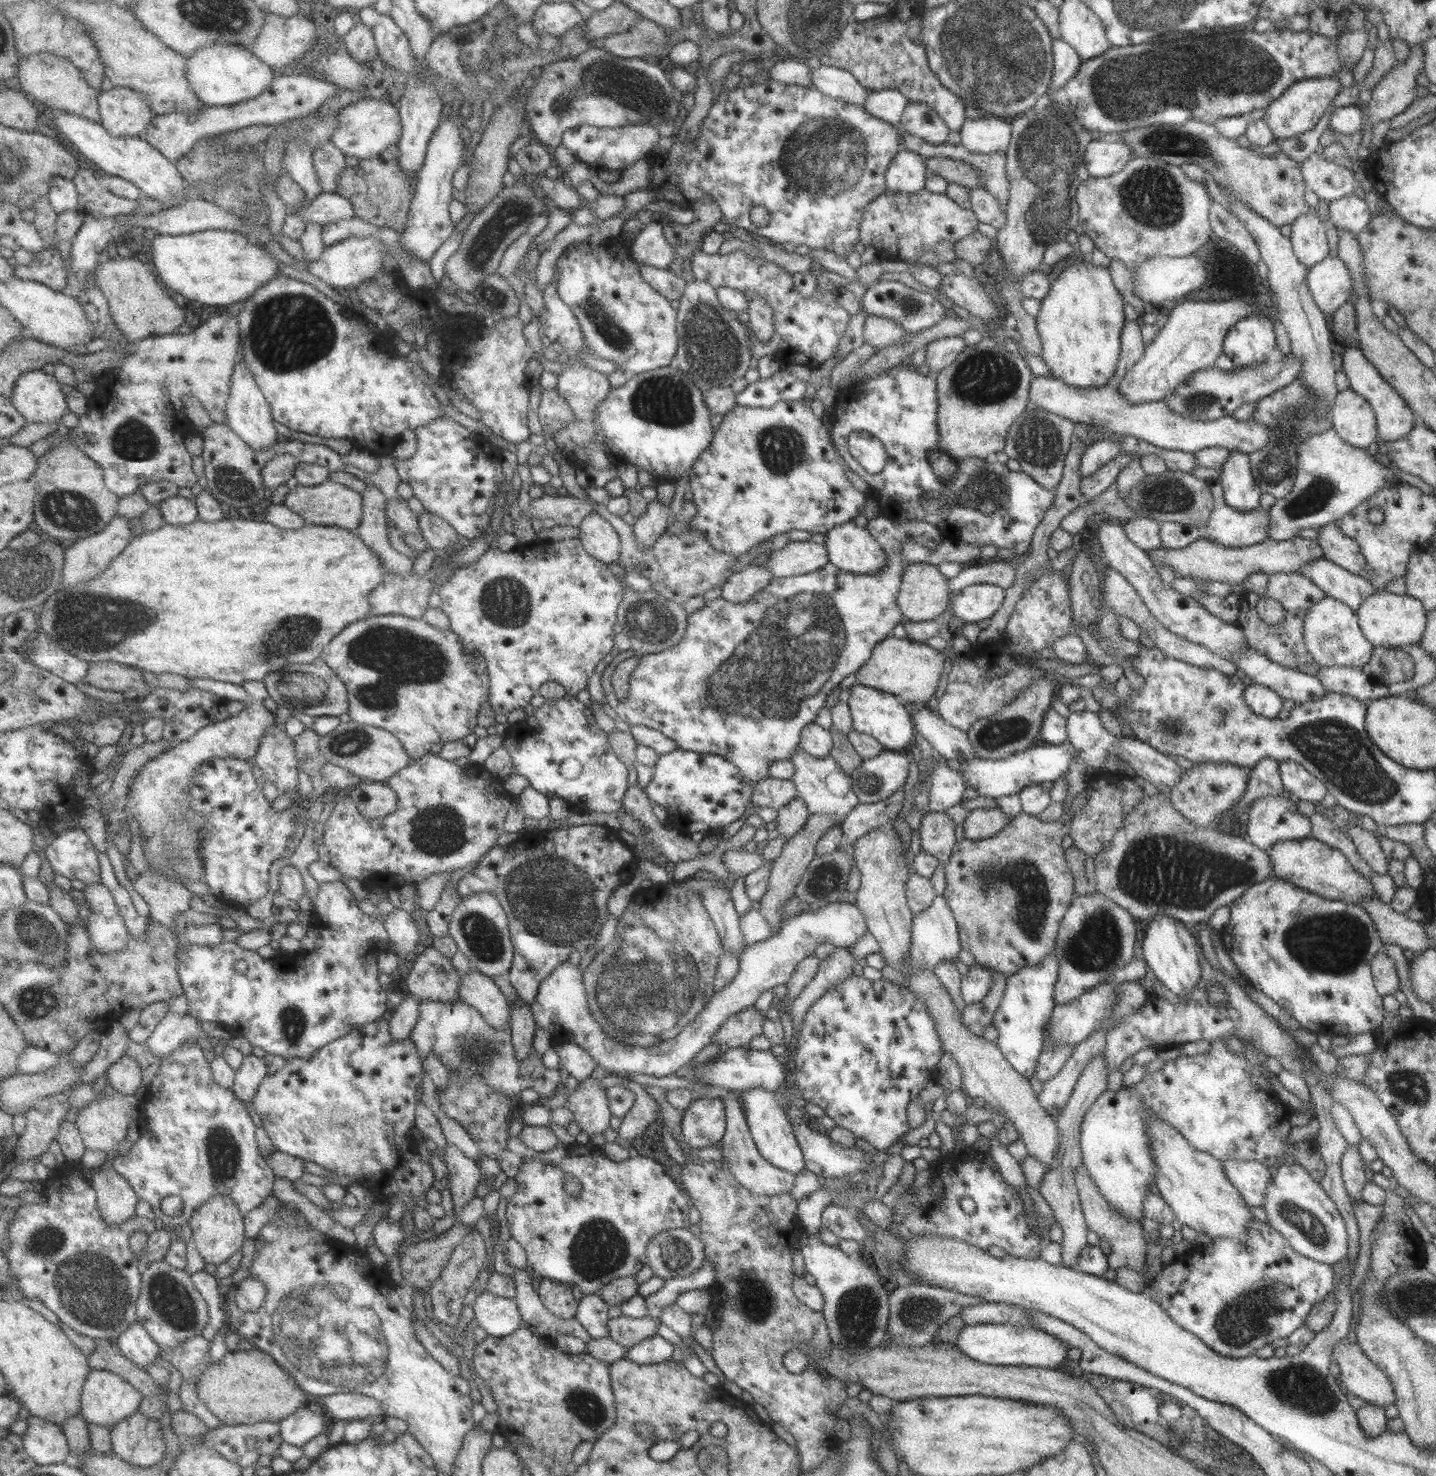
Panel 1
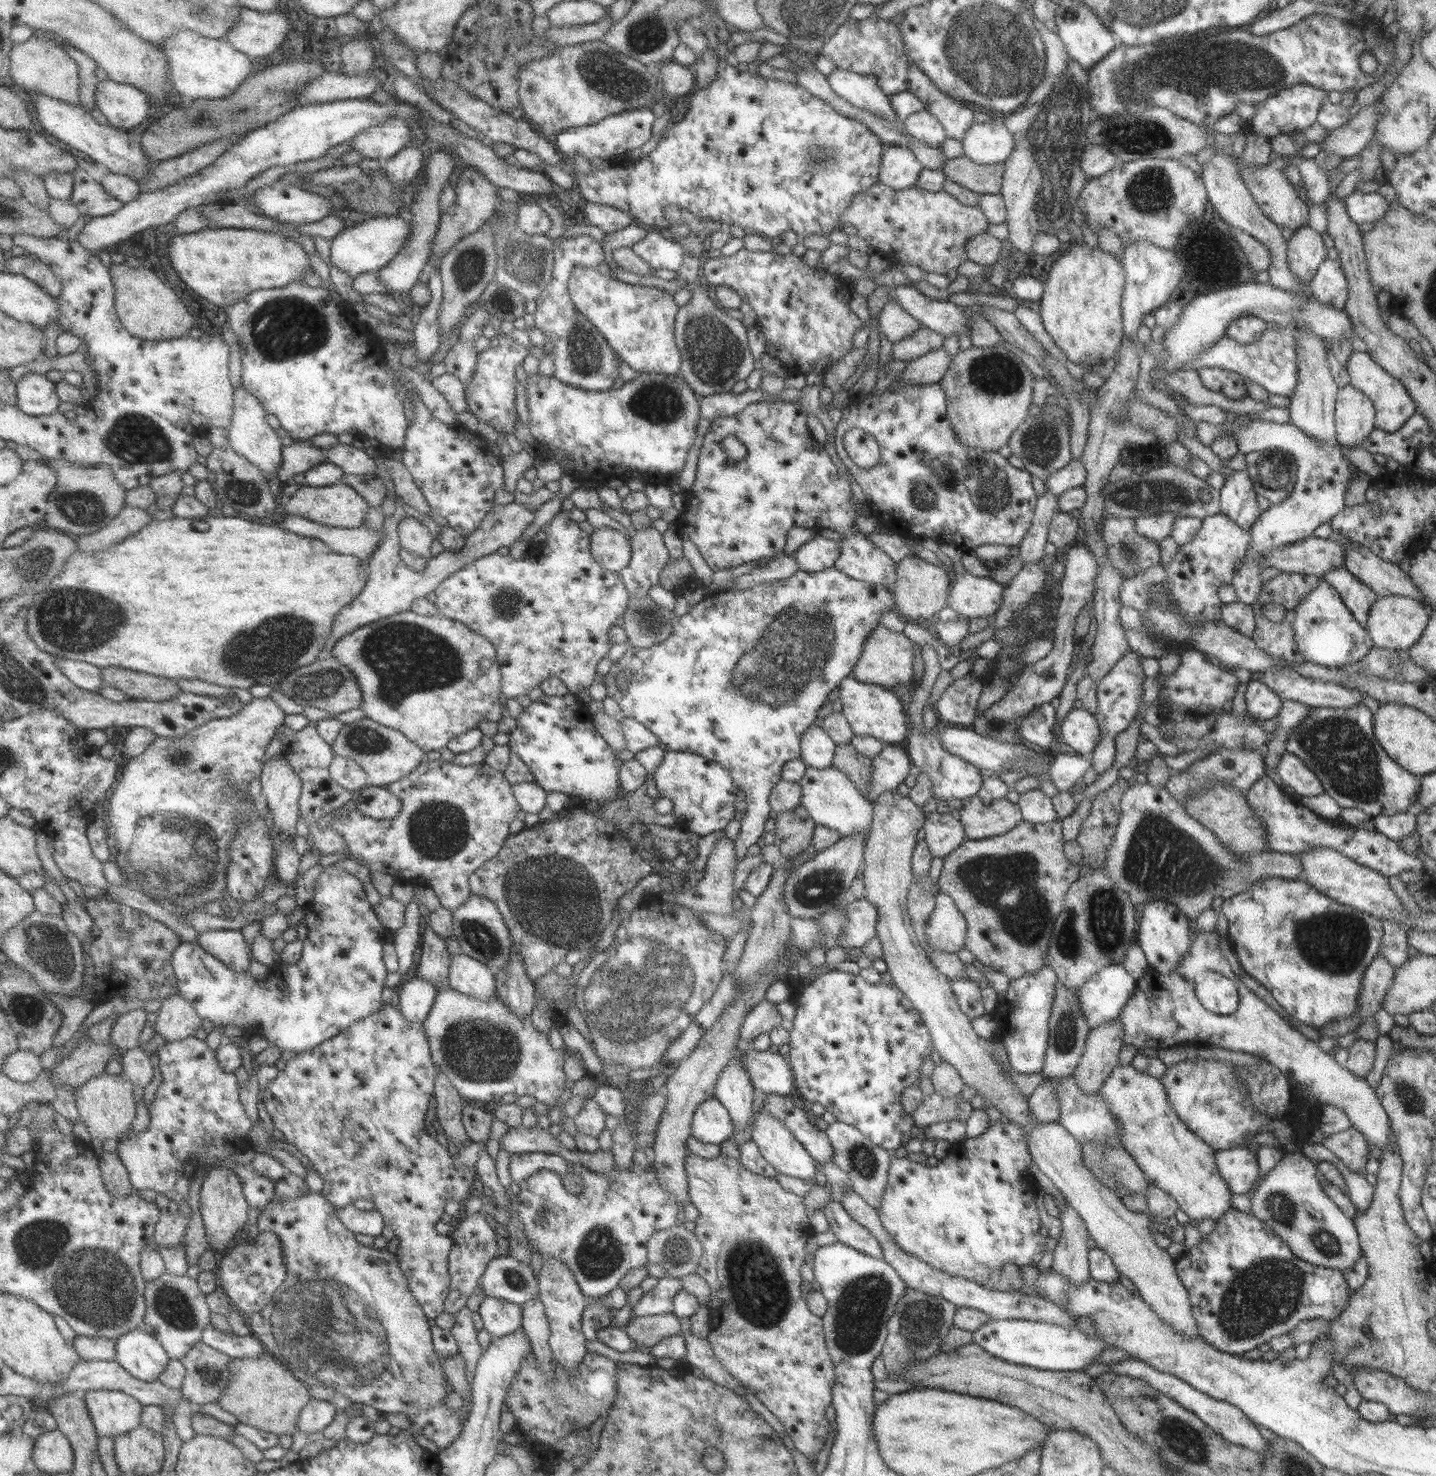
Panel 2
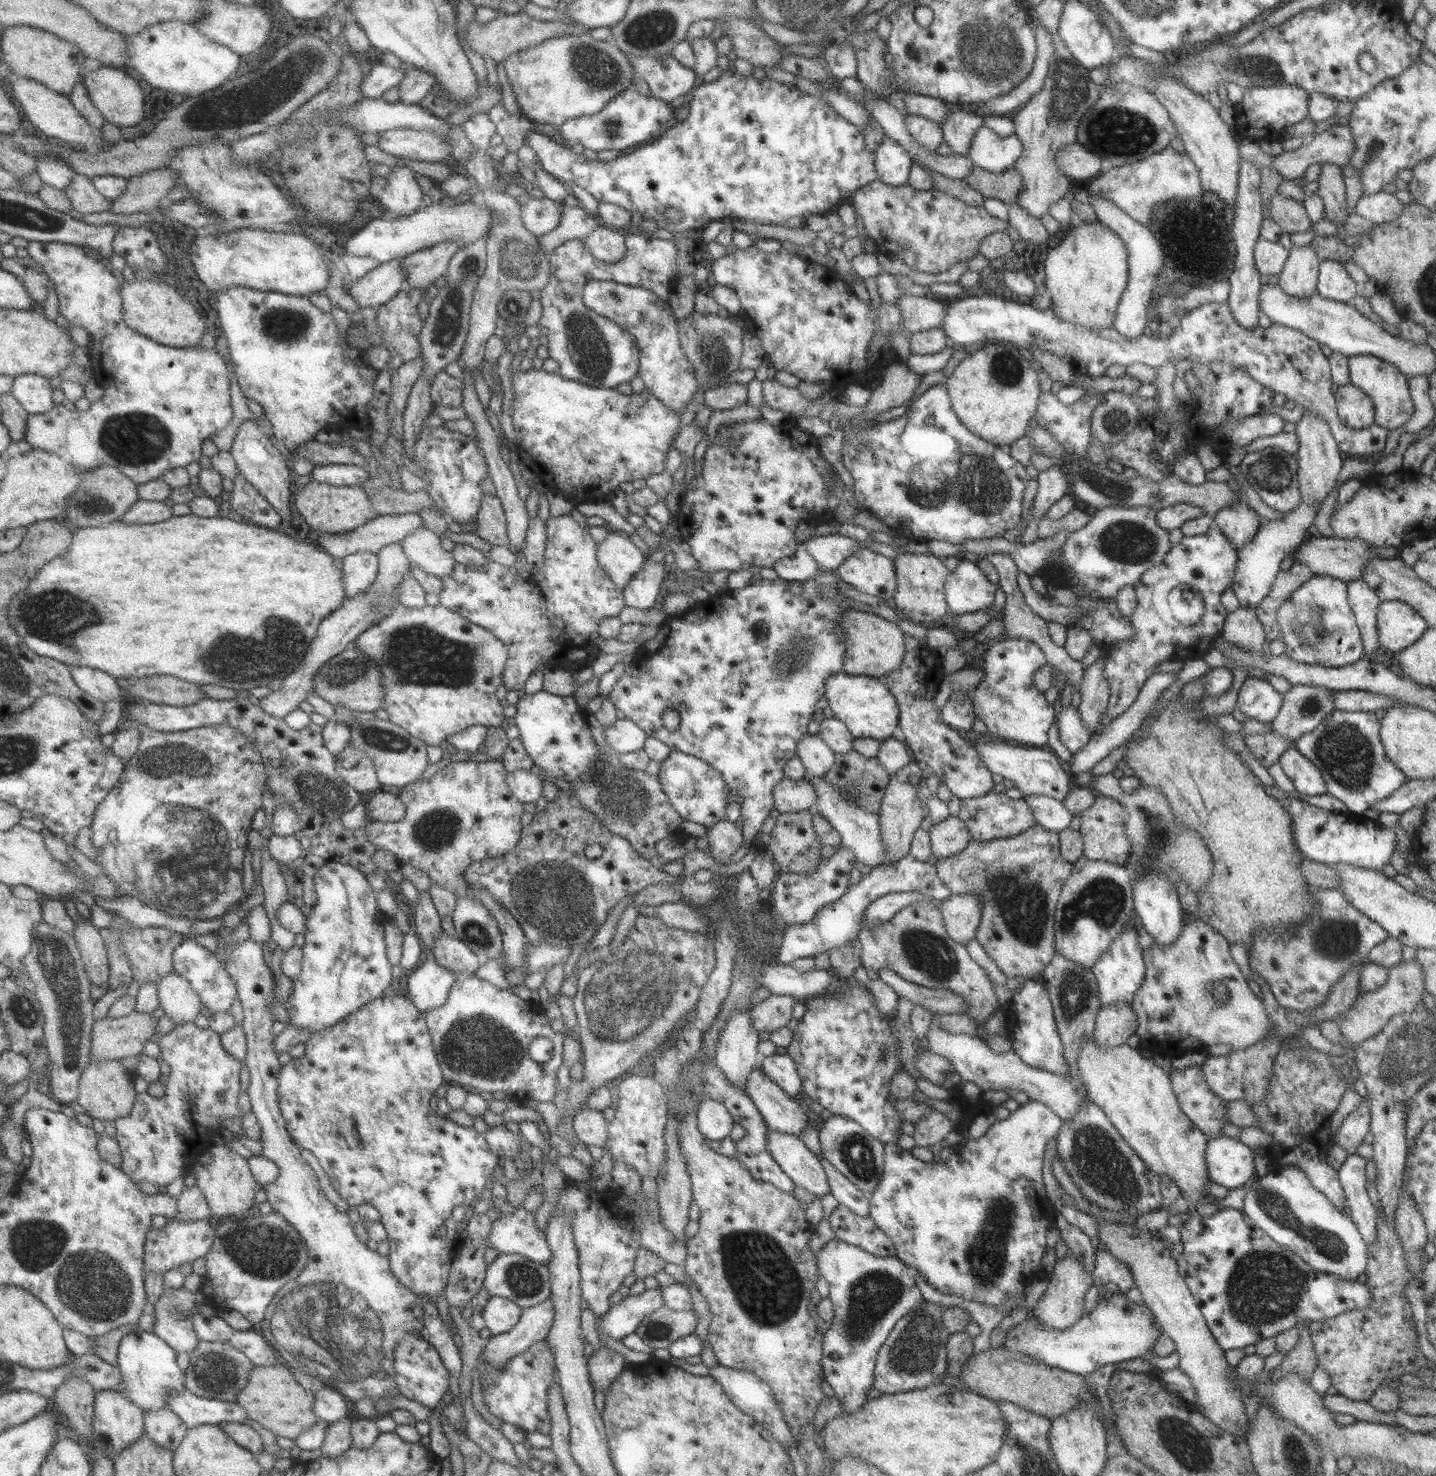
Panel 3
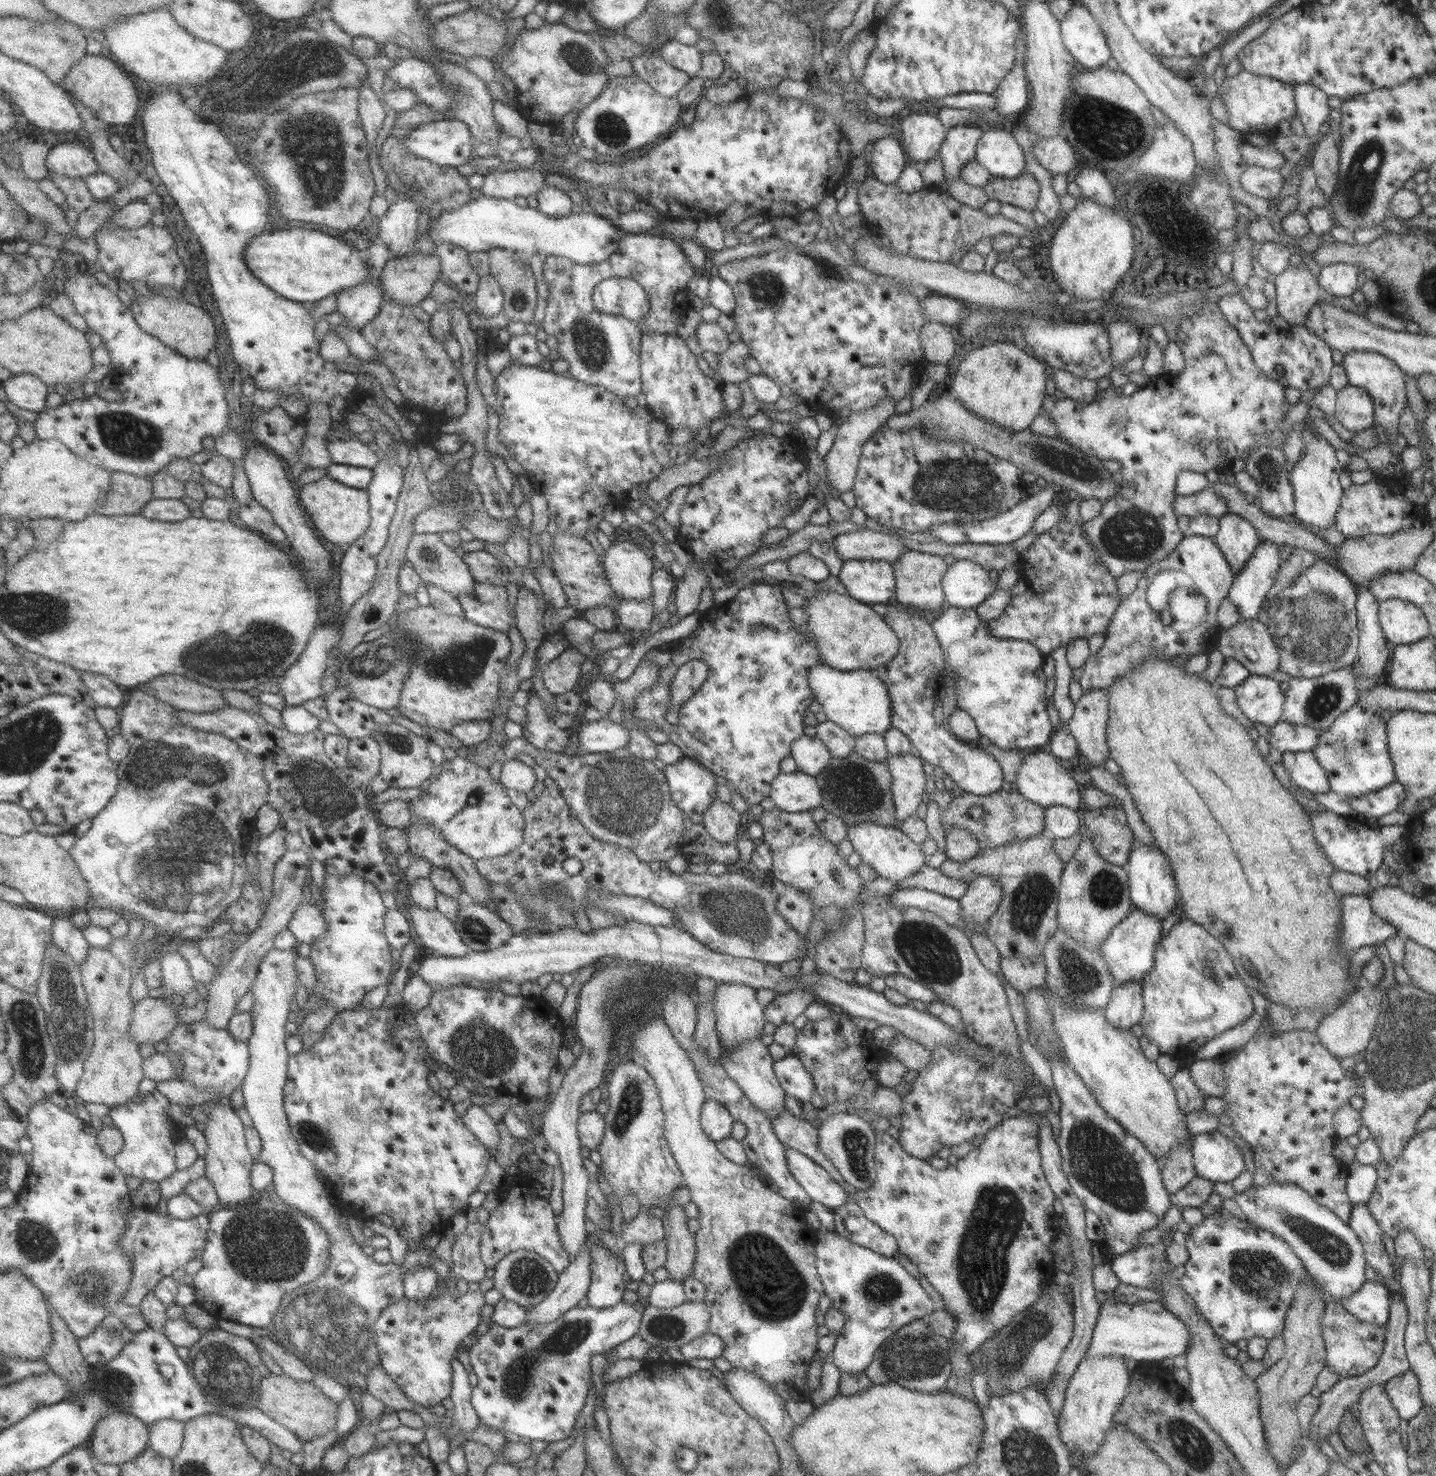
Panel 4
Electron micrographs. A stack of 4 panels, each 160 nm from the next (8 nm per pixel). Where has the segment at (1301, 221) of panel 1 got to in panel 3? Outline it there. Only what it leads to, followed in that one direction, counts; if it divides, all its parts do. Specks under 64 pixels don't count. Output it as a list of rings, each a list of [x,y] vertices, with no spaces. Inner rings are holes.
[[[1293,245],[1278,274],[1277,286],[1291,298],[1313,296],[1316,293],[1320,261],[1311,245]]]

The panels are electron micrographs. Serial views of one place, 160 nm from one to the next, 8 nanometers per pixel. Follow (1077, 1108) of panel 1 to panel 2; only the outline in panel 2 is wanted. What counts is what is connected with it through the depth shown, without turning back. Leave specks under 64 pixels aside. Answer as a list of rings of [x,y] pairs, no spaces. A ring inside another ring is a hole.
[[[1120,1020],[1102,1024],[1087,1033],[1084,1051],[1070,1074],[1083,1094],[1096,1094],[1109,1073],[1118,1065],[1117,1053],[1121,1041]],[[1067,1202],[1063,1208],[1059,1209],[1058,1218],[1061,1234],[1052,1252],[1053,1262],[1050,1268],[1055,1270],[1059,1276],[1063,1276],[1065,1282],[1079,1286],[1090,1278],[1087,1229],[1077,1211]]]

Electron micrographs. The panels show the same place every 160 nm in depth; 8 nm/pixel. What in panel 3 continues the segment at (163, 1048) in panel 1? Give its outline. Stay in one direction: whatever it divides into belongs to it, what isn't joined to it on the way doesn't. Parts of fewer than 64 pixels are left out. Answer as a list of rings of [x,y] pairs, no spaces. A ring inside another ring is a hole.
[[[174,970],[159,985],[160,1006],[177,1026],[195,1022],[203,1010],[203,1001],[193,985]]]

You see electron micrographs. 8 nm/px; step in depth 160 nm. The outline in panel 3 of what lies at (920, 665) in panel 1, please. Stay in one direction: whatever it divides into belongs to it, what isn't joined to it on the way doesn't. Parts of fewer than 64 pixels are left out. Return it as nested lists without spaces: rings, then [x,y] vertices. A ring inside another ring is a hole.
[[[850,604],[838,625],[846,634],[846,651],[842,668],[845,674],[881,679],[901,666],[905,639],[903,632],[893,621],[879,617],[869,612],[867,608]]]

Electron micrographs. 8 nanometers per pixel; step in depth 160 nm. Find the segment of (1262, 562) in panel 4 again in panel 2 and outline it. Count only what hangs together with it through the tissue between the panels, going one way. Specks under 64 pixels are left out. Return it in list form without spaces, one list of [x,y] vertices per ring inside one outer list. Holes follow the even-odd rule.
[[[1253,420],[1247,424],[1209,424],[1209,422],[1194,422],[1195,437],[1201,444],[1209,446],[1216,438],[1223,437],[1225,431],[1236,442],[1236,452],[1243,456],[1248,453],[1262,452],[1263,449],[1280,449],[1291,456],[1297,466],[1292,493],[1277,504],[1270,503],[1269,508],[1260,511],[1258,520],[1249,528],[1251,542],[1246,550],[1246,556],[1238,570],[1233,573],[1230,585],[1233,586],[1237,601],[1251,604],[1261,588],[1259,558],[1263,558],[1271,549],[1282,547],[1312,534],[1313,530],[1329,522],[1344,506],[1343,498],[1350,483],[1350,478],[1356,474],[1356,468],[1344,456],[1340,445],[1324,443],[1312,439],[1308,434],[1297,430],[1289,421],[1283,424]]]

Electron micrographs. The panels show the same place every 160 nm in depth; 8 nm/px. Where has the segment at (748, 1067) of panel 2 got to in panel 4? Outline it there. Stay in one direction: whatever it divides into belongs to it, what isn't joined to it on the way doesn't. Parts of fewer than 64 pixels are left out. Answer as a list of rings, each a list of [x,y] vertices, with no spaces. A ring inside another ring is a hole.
[[[786,1054],[783,1058],[773,1061],[772,1067],[787,1096],[801,1102],[809,1101],[813,1094],[813,1081],[798,1058]]]

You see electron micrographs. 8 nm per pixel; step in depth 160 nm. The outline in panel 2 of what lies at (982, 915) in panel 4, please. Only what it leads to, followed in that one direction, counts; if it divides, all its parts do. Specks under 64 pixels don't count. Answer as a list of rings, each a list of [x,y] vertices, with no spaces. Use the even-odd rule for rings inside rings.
[[[947,894],[934,896],[935,906],[924,928],[926,945],[933,950],[957,952],[964,948],[966,922]]]

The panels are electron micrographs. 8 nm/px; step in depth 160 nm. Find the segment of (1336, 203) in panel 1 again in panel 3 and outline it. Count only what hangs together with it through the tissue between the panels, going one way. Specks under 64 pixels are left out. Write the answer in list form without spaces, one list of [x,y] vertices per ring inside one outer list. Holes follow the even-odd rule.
[[[1377,191],[1368,195],[1361,195],[1355,202],[1355,214],[1373,222],[1375,225],[1389,222],[1399,216],[1402,204],[1394,194]]]

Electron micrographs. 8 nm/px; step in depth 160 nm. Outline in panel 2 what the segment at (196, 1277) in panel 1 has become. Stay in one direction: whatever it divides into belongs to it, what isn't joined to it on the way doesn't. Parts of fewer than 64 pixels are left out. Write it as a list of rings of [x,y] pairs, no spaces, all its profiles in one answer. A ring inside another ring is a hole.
[[[209,1331],[204,1335],[202,1341],[233,1359],[258,1357],[260,1354],[268,1352],[266,1346],[253,1334],[238,1337],[228,1333]]]

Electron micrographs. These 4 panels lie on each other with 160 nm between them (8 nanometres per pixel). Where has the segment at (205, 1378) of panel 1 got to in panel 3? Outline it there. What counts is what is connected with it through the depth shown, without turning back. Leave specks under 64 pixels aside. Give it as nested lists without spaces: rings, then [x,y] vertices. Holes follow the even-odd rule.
[[[283,1361],[274,1365],[256,1366],[251,1374],[249,1386],[239,1394],[237,1402],[247,1410],[250,1418],[260,1423],[276,1436],[297,1440],[301,1433],[321,1422],[315,1414],[316,1394],[307,1391],[297,1382],[289,1366]]]

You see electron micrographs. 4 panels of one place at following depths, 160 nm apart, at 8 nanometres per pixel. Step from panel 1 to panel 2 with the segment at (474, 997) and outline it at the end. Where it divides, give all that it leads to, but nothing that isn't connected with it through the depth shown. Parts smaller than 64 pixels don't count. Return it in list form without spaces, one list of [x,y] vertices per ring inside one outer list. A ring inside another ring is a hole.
[[[462,952],[452,957],[449,985],[481,1002],[489,1002],[496,996],[494,973],[481,961]]]

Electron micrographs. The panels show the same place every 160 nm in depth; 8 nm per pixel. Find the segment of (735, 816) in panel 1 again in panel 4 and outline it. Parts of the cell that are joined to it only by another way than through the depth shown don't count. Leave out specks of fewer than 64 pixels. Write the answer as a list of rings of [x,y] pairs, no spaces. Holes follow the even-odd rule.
[[[687,756],[662,770],[671,799],[687,815],[703,815],[716,800],[715,780],[709,770]]]

